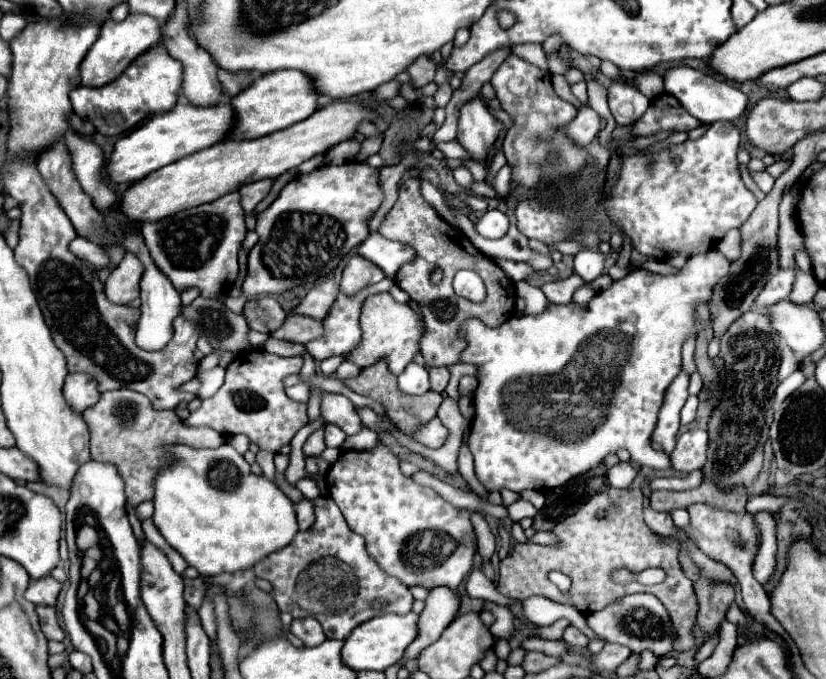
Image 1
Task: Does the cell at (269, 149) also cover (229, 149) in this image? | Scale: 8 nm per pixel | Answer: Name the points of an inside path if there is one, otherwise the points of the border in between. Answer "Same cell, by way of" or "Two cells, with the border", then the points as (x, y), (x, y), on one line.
Same cell, by way of (254, 154)

